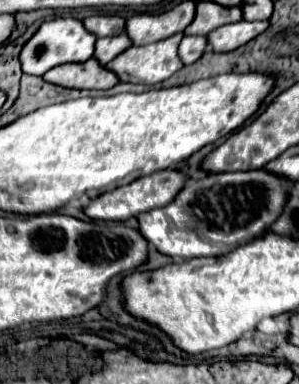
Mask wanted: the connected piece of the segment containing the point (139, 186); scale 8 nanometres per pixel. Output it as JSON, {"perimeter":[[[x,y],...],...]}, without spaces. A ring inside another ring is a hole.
{"perimeter":[[[161,170],[155,172],[151,176],[143,176],[127,186],[115,188],[111,192],[105,192],[103,196],[97,196],[93,200],[89,200],[87,206],[83,206],[85,216],[89,216],[91,220],[111,220],[111,222],[125,222],[131,216],[137,216],[141,212],[149,212],[151,208],[161,208],[163,204],[169,204],[175,198],[175,192],[179,192],[179,188],[183,188],[183,184],[187,182],[187,176],[183,176],[177,170]]]}

